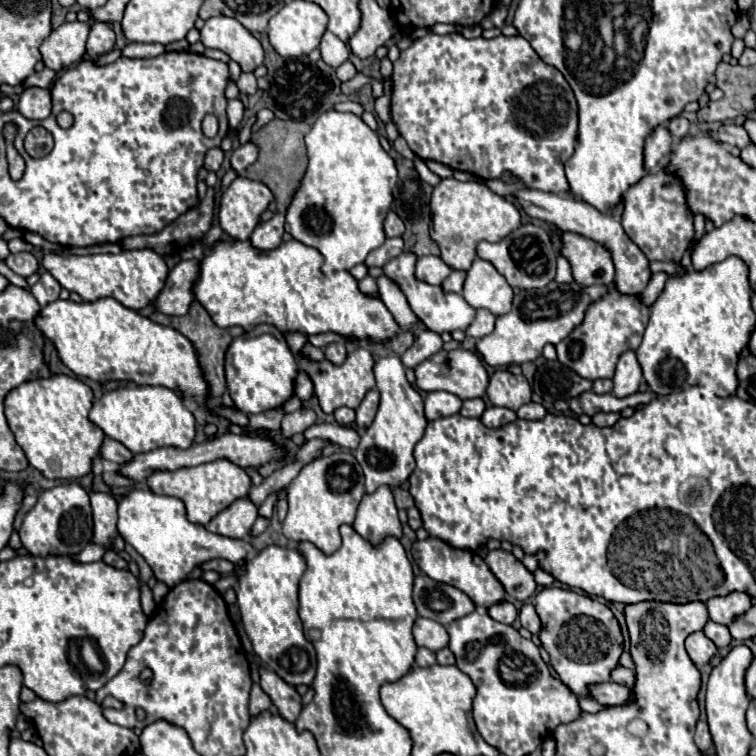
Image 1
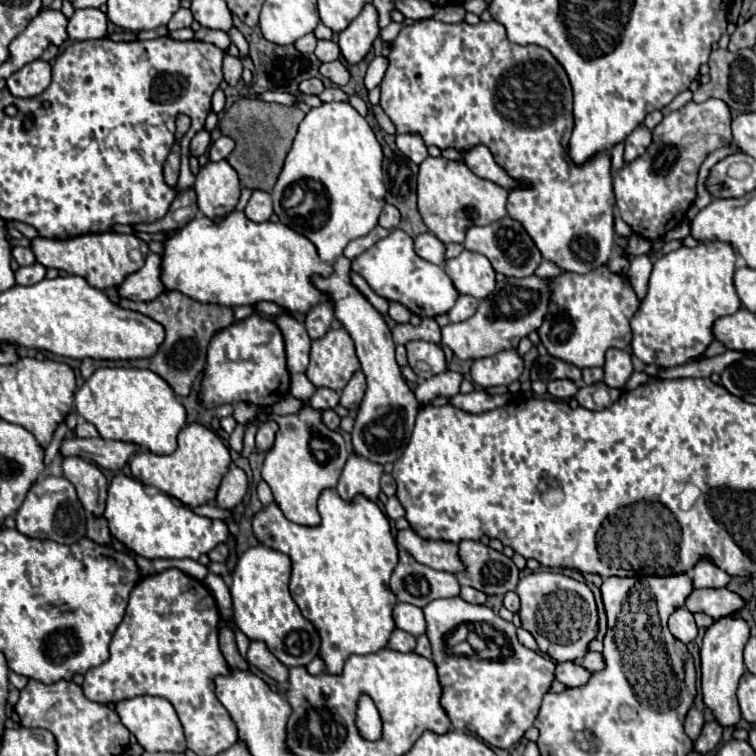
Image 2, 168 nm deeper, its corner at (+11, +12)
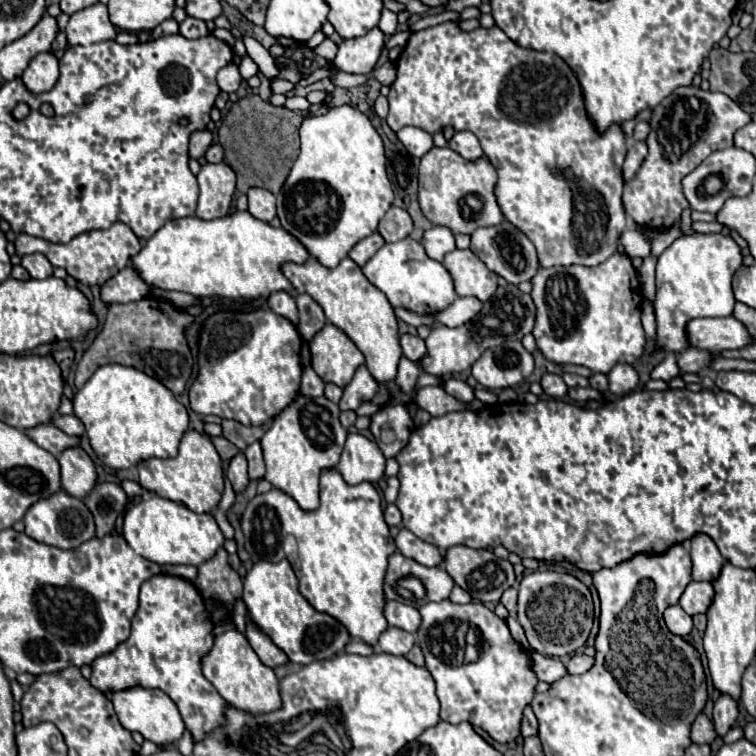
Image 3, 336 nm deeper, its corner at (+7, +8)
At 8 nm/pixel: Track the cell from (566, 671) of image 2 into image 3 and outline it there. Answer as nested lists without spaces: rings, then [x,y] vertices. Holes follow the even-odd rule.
[[[533,652],[531,658],[533,658],[533,670],[535,670],[539,680],[553,684],[553,682],[561,680],[563,676],[567,676],[567,668],[565,668],[565,664],[561,660],[555,660],[555,658],[549,658],[549,656],[541,656],[537,652]]]

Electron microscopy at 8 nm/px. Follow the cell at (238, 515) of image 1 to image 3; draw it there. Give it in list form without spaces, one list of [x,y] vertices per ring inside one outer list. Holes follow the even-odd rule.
[[[239,454],[231,460],[229,470],[227,470],[227,478],[231,478],[231,486],[233,486],[235,494],[245,492],[245,488],[249,484],[249,474],[247,474],[247,460],[243,454]]]

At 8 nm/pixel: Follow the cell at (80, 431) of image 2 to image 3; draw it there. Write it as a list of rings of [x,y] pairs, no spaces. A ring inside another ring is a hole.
[[[57,416],[57,418],[53,418],[53,426],[57,426],[59,430],[63,430],[69,436],[85,434],[85,426],[81,424],[81,420],[77,416]]]

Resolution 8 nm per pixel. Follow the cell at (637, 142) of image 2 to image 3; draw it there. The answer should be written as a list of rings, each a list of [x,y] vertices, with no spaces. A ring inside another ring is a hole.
[[[631,140],[629,150],[627,150],[627,158],[625,158],[625,164],[623,164],[623,178],[625,180],[631,180],[637,174],[645,156],[647,156],[647,144],[639,142],[639,140]]]

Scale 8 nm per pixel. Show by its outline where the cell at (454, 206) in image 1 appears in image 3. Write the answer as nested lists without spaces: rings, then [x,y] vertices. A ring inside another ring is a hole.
[[[431,148],[423,158],[419,166],[419,204],[421,212],[427,220],[431,220],[437,226],[447,226],[453,234],[471,234],[479,226],[497,226],[503,222],[503,212],[497,204],[495,196],[497,186],[497,172],[491,166],[489,160],[479,158],[477,162],[469,162],[461,158],[451,148]]]

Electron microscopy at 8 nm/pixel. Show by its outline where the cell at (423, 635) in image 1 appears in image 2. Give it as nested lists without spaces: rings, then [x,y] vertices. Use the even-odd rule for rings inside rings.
[[[395,604],[393,608],[393,620],[397,624],[397,628],[413,634],[413,636],[419,636],[419,634],[425,634],[425,616],[423,616],[423,610],[413,606],[413,604]]]

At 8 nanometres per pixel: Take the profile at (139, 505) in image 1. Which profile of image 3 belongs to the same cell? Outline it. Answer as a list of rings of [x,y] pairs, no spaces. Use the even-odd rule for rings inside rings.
[[[147,496],[125,512],[123,536],[139,556],[159,566],[165,564],[201,566],[225,542],[225,536],[211,514],[195,514],[187,506],[161,496]]]

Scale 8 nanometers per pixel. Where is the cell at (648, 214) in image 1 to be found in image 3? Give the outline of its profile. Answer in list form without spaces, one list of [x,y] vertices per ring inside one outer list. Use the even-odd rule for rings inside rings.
[[[695,86],[678,87],[673,95],[665,98],[659,106],[653,108],[653,116],[649,118],[651,124],[651,134],[647,138],[649,154],[645,162],[641,164],[639,172],[635,174],[633,180],[625,182],[623,186],[623,208],[625,214],[639,224],[641,228],[653,228],[653,230],[669,230],[675,220],[681,218],[681,212],[689,206],[685,200],[685,194],[681,192],[681,180],[697,168],[711,152],[721,150],[721,148],[731,148],[733,146],[733,134],[741,126],[745,126],[751,116],[743,112],[729,96],[721,92],[703,92]],[[695,98],[705,110],[703,112],[693,112],[685,114],[681,118],[671,116],[671,108],[679,102],[687,106],[687,102]],[[685,126],[693,126],[695,132],[685,132]]]

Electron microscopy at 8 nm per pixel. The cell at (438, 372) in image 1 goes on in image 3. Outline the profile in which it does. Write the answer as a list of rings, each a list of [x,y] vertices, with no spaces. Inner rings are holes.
[[[401,336],[401,350],[403,350],[403,356],[409,358],[411,362],[421,362],[425,356],[427,356],[427,348],[425,348],[425,342],[419,338],[419,336]]]

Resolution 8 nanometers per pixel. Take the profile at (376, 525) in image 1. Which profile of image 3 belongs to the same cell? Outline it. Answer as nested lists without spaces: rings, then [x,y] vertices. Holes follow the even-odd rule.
[[[349,434],[337,470],[351,486],[361,482],[377,484],[385,476],[385,458],[381,456],[377,444],[369,438],[361,434]]]

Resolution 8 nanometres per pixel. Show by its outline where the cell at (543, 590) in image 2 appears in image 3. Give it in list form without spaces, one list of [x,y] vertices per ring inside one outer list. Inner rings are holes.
[[[531,572],[519,586],[519,618],[531,648],[543,656],[571,656],[585,646],[593,626],[593,600],[589,588],[571,574]]]

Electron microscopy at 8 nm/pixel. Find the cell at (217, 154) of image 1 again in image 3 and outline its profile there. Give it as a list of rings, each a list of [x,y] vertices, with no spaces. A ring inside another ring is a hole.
[[[209,130],[193,132],[191,138],[189,138],[189,156],[191,158],[201,158],[201,156],[205,156],[209,146],[211,146],[211,132]]]

